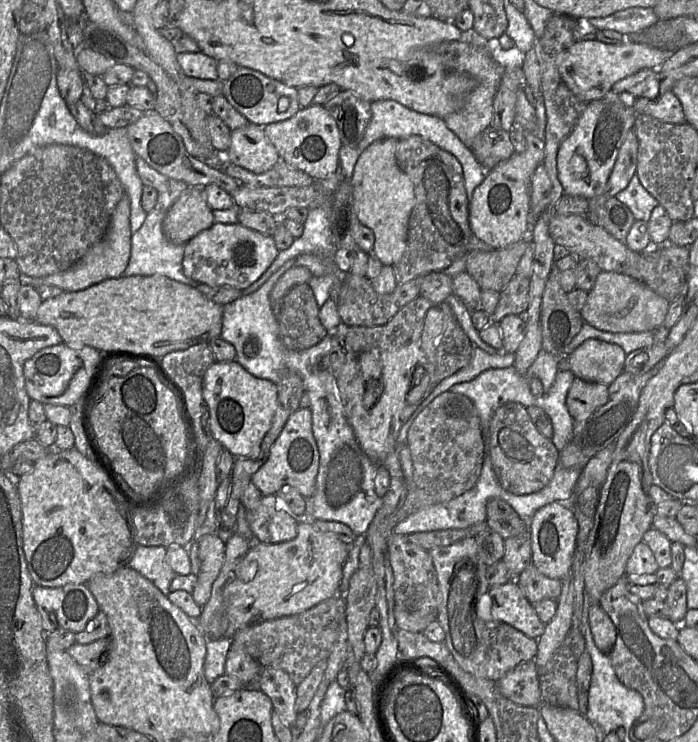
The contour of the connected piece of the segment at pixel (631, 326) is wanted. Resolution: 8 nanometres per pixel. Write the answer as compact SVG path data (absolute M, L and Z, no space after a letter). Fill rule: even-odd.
M601 271L593 288L587 293L586 302L581 310L581 317L584 323L591 325L600 331L609 333L635 333L655 331L664 323L668 313L670 302L655 293L647 285L618 272Z

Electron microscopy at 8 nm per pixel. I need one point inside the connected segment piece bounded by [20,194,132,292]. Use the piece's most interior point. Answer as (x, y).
(108, 259)

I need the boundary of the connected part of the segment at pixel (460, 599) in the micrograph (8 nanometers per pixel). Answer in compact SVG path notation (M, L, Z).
M466 537L448 546L435 547L428 552L436 570L441 596L441 603L437 609L437 621L445 632L445 644L460 667L473 676L497 682L519 664L534 661L538 652L536 639L529 638L507 623L484 621L477 616L478 604L490 587L486 578L488 566L479 556L475 537Z

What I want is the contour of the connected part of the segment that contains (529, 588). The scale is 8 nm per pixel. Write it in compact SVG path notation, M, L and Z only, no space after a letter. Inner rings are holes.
M532 563L521 572L516 582L532 605L543 599L558 600L562 591L561 580L543 575Z

